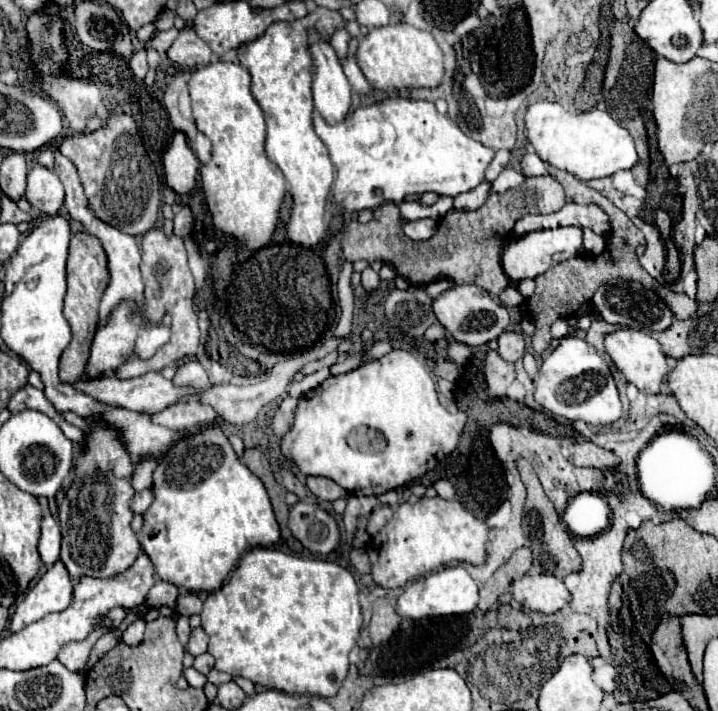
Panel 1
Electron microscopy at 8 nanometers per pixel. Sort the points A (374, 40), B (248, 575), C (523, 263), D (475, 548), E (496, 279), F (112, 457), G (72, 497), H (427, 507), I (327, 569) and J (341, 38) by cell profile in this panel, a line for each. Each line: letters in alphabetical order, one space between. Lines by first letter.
A
B I
C
D H
E
F G
J

